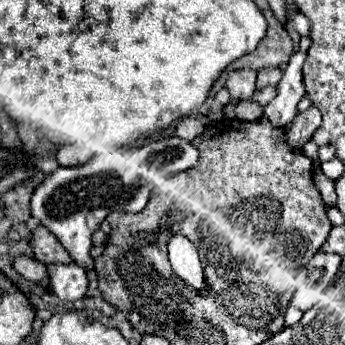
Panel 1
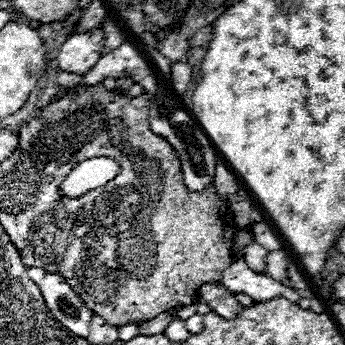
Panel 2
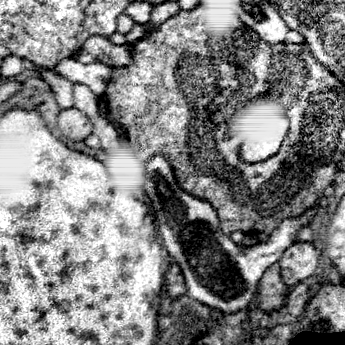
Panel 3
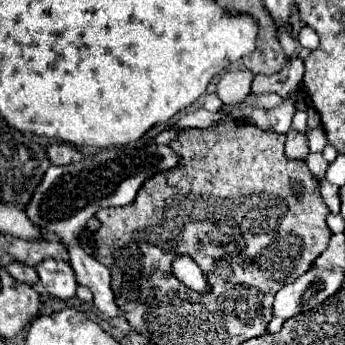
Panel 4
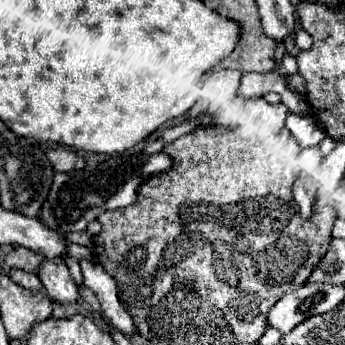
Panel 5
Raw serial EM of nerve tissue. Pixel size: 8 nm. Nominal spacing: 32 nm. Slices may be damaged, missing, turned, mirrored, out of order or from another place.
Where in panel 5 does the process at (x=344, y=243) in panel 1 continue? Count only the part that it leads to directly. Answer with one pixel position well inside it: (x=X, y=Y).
(x=335, y=267)

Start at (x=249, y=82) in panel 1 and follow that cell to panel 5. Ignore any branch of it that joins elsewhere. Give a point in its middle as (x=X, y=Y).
(x=222, y=87)

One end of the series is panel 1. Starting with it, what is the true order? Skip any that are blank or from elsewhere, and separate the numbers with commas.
1, 2, 3, 4, 5

